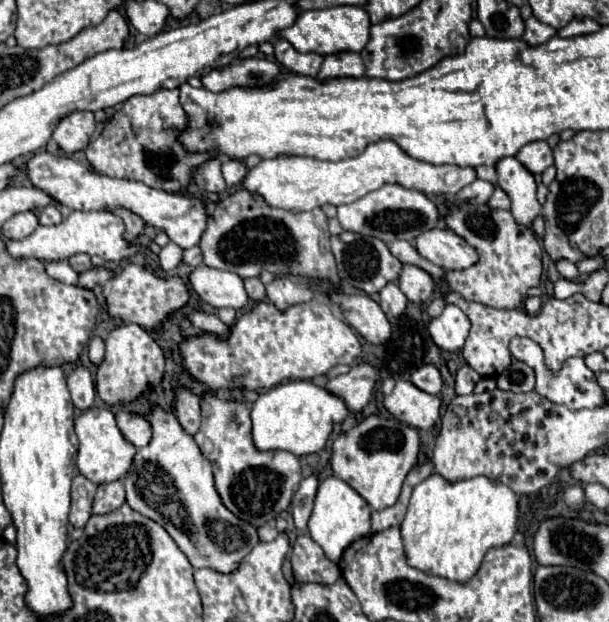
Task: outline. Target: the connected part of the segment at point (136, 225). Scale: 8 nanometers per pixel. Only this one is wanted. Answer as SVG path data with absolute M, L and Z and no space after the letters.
M116 208L116 210L110 210L110 212L122 218L122 222L124 222L124 226L126 226L126 230L124 230L124 240L134 242L138 236L144 234L146 224L144 224L144 220L142 220L140 216L136 216L134 212L130 212L130 210L126 210L126 208Z

